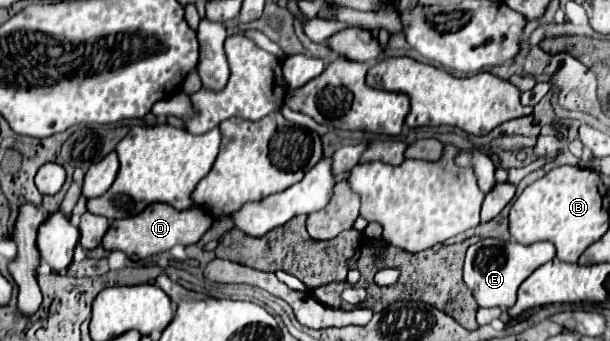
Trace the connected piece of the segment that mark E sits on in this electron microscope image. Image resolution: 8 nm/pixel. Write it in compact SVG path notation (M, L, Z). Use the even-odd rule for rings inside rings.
M480 239L478 243L470 245L466 251L464 261L464 283L472 289L480 307L500 307L510 309L516 303L518 287L526 277L532 275L540 265L554 259L556 247L550 241L540 241L532 245L522 245L514 241L500 241L500 239Z

